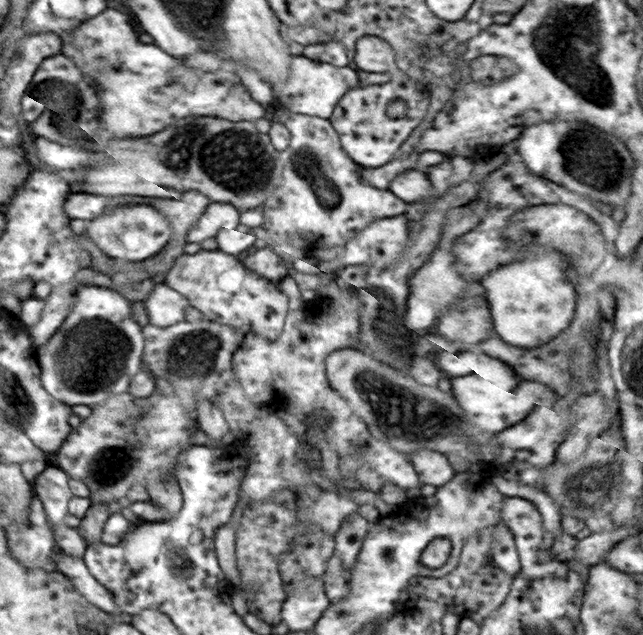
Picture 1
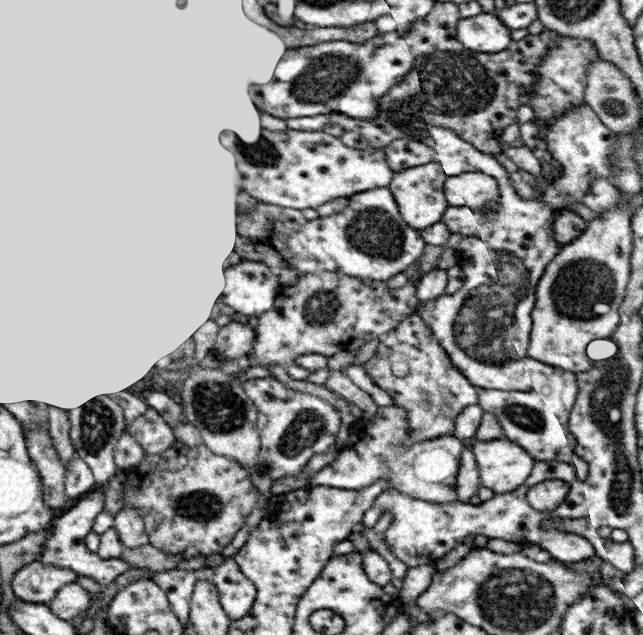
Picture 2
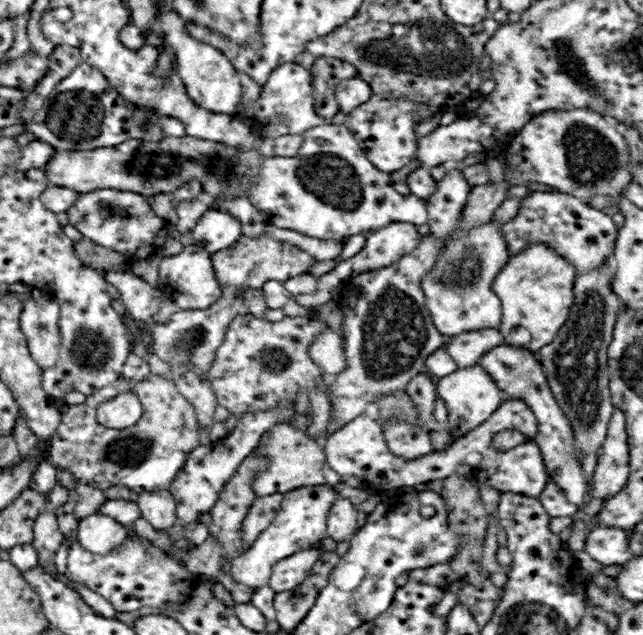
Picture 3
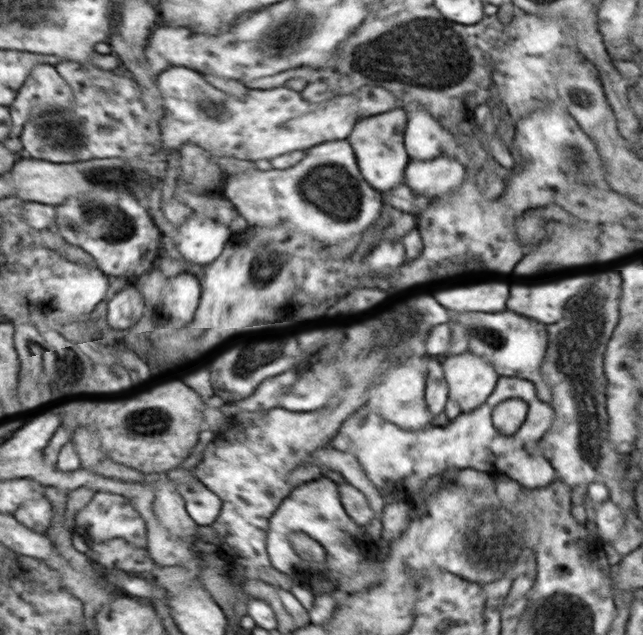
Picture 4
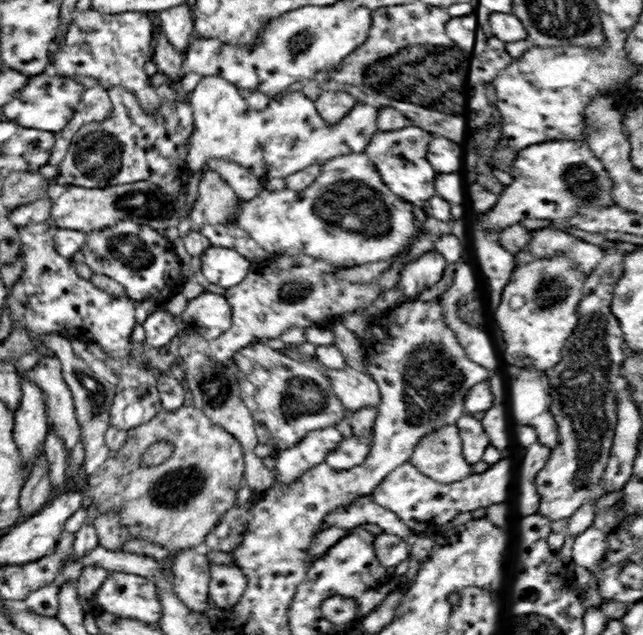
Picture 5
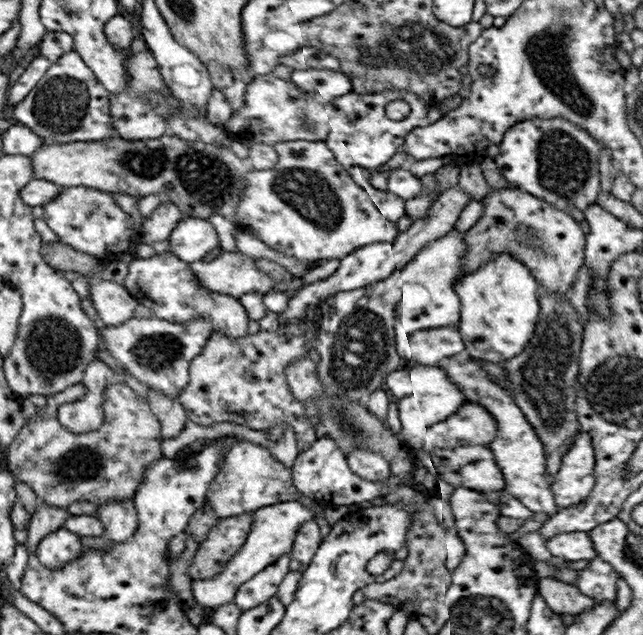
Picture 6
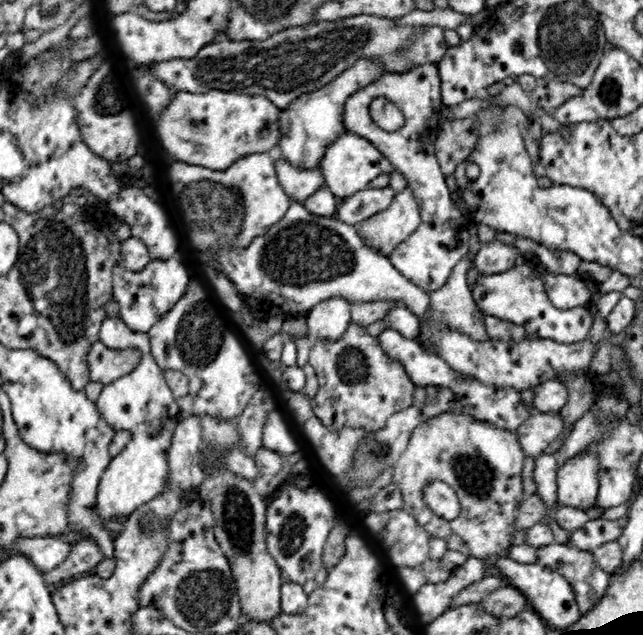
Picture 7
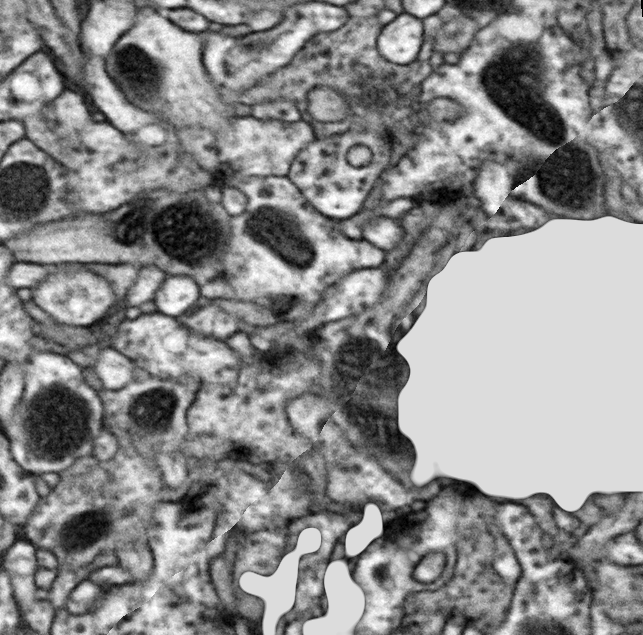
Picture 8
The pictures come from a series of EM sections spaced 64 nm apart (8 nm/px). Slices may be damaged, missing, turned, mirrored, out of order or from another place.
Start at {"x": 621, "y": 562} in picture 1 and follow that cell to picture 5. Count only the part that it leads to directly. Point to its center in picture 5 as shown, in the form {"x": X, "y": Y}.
{"x": 588, "y": 549}

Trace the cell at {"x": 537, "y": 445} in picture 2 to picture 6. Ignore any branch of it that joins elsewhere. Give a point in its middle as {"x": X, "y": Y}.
{"x": 519, "y": 452}

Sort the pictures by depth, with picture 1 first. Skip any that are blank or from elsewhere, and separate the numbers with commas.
1, 8, 6, 3, 7, 5, 4, 2

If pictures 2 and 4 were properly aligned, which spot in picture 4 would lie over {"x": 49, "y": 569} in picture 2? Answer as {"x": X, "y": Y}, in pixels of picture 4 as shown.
{"x": 10, "y": 477}

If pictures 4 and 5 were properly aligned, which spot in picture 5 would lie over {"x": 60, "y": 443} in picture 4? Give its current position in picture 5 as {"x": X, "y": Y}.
{"x": 83, "y": 518}

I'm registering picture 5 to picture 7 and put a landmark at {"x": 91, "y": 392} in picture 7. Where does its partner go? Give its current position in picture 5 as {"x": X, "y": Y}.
{"x": 312, "y": 86}

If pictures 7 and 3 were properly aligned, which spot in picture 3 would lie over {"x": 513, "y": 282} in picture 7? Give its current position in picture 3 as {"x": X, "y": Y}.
{"x": 312, "y": 526}

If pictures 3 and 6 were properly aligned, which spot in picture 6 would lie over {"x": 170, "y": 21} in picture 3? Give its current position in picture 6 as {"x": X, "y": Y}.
{"x": 154, "y": 18}

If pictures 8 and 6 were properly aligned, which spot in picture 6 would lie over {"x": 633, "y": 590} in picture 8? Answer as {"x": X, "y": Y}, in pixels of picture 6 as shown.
{"x": 579, "y": 582}

